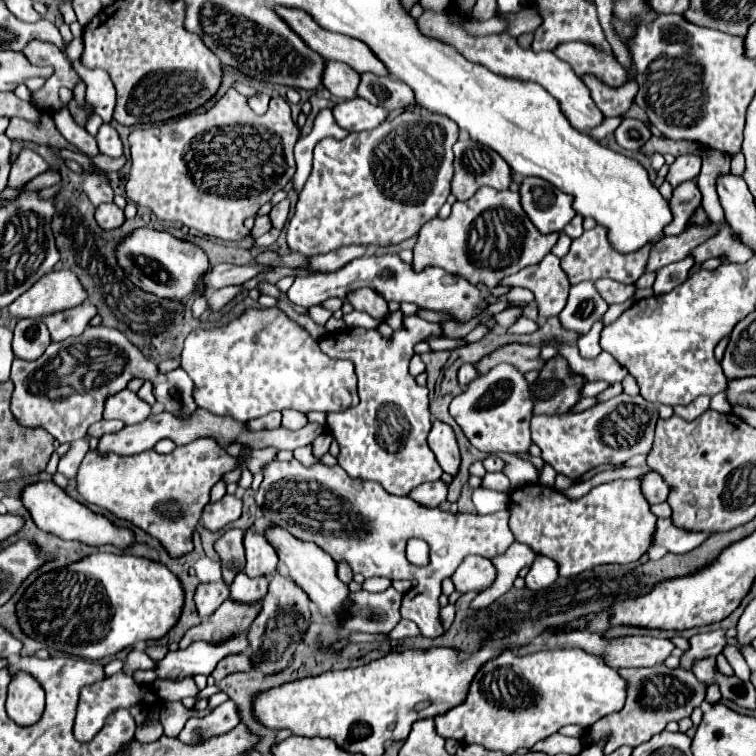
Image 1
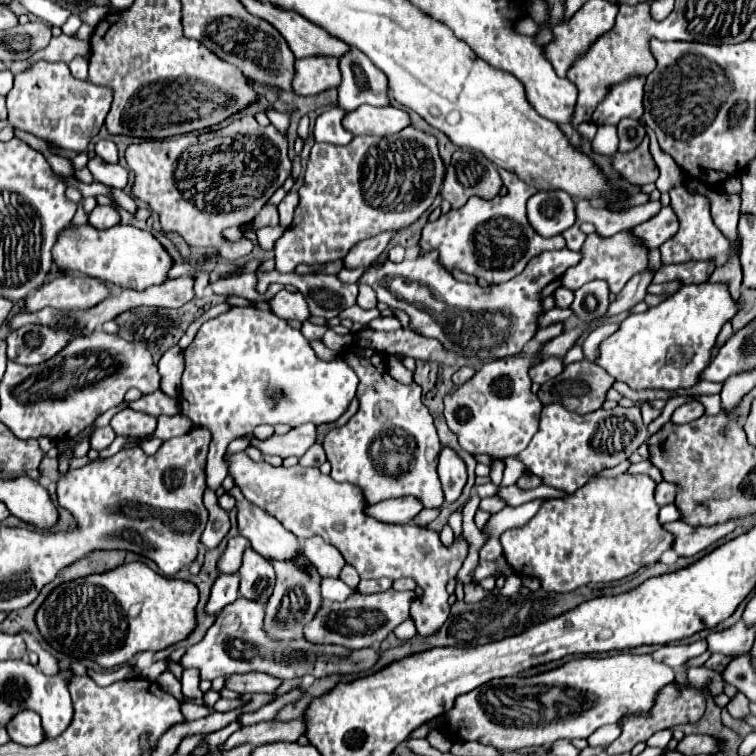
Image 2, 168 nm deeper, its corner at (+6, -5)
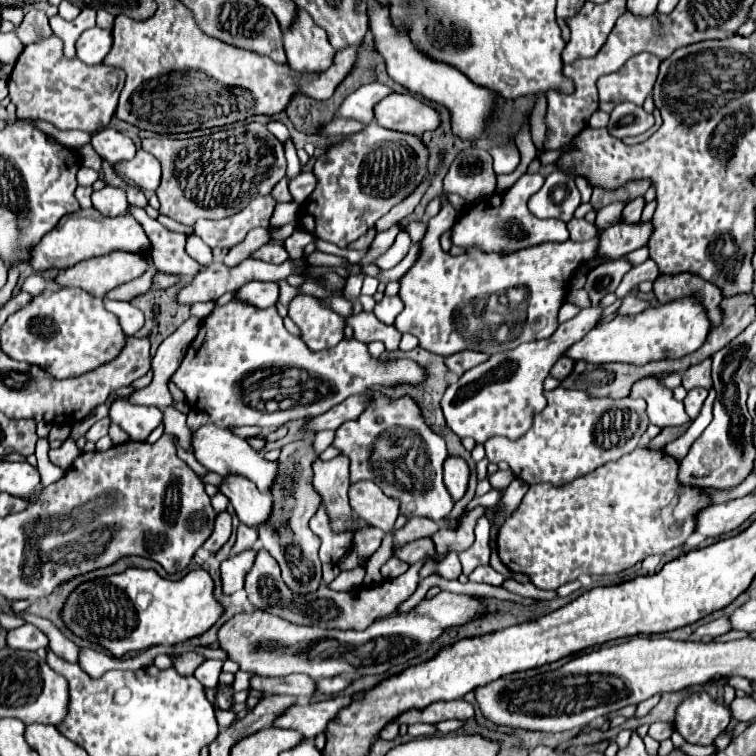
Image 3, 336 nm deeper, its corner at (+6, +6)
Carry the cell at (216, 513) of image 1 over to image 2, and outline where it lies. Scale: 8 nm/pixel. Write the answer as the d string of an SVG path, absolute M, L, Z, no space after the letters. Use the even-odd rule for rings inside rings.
M206 488L206 492L204 492L204 504L206 504L206 508L208 508L208 512L210 512L212 518L210 518L210 522L208 522L208 526L206 526L204 534L202 534L202 544L204 544L208 550L214 550L214 548L218 548L218 544L220 544L220 542L224 540L224 536L228 534L231 522L228 512L224 512L224 510L218 506L216 494L214 494L210 488Z

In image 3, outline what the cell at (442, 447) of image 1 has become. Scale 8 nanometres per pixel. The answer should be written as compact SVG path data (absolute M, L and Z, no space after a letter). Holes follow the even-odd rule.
M448 457L444 461L444 485L452 493L452 499L458 501L468 487L468 465L462 457Z

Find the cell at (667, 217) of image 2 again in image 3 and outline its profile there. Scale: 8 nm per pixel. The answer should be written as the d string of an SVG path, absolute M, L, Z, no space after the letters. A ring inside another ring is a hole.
M652 221L648 223L624 223L622 225L612 225L608 227L604 233L602 233L602 239L600 239L600 247L598 251L610 259L616 259L616 257L622 257L624 253L630 253L638 247L644 247L646 241L650 239L650 233L654 231L654 225Z

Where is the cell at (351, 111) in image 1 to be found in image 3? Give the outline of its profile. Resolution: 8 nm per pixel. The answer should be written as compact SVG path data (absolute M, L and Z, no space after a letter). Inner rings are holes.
M390 93L374 107L374 121L384 129L422 135L440 125L438 113L410 93Z

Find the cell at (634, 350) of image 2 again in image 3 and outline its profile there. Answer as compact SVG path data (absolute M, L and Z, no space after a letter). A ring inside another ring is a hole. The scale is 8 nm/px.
M688 295L664 305L654 305L638 315L614 317L610 323L598 323L590 329L576 345L572 345L566 355L574 361L584 359L588 363L630 363L646 365L650 361L680 359L702 347L708 337L712 321L706 315L704 305L698 297Z

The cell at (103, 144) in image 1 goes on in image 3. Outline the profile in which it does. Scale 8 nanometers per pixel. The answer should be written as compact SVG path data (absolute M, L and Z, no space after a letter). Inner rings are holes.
M110 127L92 135L92 147L96 149L98 155L108 159L110 165L114 165L116 161L122 161L122 159L132 159L136 153L132 139L128 139L126 135L122 135L116 129L110 129Z

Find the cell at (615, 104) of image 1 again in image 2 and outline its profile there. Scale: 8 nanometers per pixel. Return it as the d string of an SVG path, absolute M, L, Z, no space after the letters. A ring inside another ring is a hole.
M630 76L622 84L614 84L606 98L596 106L592 122L596 126L618 124L622 118L642 118L646 76Z

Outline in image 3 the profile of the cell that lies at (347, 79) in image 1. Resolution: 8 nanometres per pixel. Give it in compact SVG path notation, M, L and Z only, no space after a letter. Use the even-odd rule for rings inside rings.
M300 9L294 25L284 33L288 67L296 73L324 73L334 63L334 47L312 17Z

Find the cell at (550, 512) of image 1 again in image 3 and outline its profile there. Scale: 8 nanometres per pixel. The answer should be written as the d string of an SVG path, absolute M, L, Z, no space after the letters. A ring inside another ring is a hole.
M636 447L632 453L624 455L622 459L618 459L614 463L606 463L606 465L598 467L596 471L592 471L592 473L580 477L580 479L570 481L570 485L562 485L562 487L556 487L556 485L530 485L530 489L524 495L524 499L522 499L520 507L516 509L516 513L498 531L498 537L496 537L498 555L500 555L502 563L510 571L526 573L536 587L540 587L540 589L558 589L564 583L576 581L578 575L582 575L582 573L586 573L586 575L612 575L612 573L620 573L620 571L624 571L624 569L644 561L652 553L666 553L666 551L670 551L674 547L680 547L694 533L694 517L696 517L696 513L700 509L708 507L708 499L704 499L700 495L698 487L682 487L682 485L678 485L676 471L678 471L678 463L674 459L662 455L660 451L650 451L646 447Z

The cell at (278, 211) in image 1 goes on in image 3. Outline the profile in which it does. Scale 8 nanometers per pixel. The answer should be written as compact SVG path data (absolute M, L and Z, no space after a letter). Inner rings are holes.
M300 173L298 177L294 177L288 185L292 201L294 203L304 203L304 199L314 191L314 175L312 173Z

